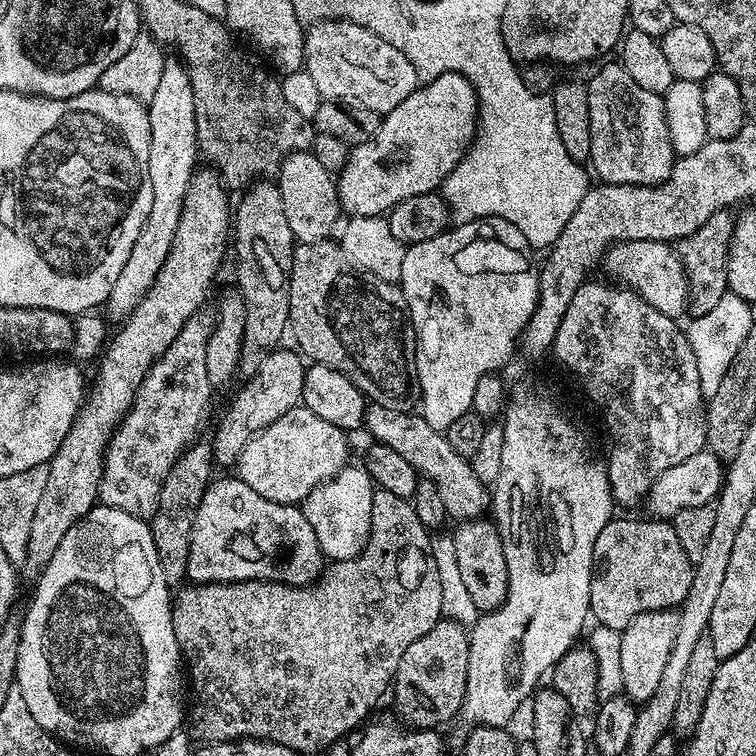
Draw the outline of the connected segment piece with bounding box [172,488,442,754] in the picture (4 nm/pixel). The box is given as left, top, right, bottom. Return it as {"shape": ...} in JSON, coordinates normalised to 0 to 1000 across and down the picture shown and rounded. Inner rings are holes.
{"shape":[[[497,646],[492,652],[492,708],[487,710],[487,721],[468,738],[435,745],[411,775],[370,772],[365,767],[325,767],[316,772],[245,771],[228,795],[228,827],[246,874],[253,919],[254,915],[259,919],[259,933],[251,937],[253,978],[271,984],[300,979],[356,979],[407,997],[423,995],[443,979],[452,978],[459,968],[468,967],[491,944],[492,935],[507,923],[508,914],[512,910],[515,914],[524,898],[526,876],[532,876],[532,865],[537,865],[537,854],[558,844],[558,839],[563,839],[585,817],[585,774],[579,771],[579,749],[574,743],[571,717],[569,702],[553,688],[545,661],[526,659],[526,653],[516,653],[516,648]]]}

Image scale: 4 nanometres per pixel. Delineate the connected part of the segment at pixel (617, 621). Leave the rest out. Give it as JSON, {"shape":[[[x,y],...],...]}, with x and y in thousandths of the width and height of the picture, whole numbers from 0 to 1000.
{"shape":[[[811,685],[786,717],[786,755],[780,770],[782,813],[788,825],[823,833],[839,816],[865,807],[898,806],[913,780],[918,742],[907,738],[897,706],[878,685]]]}

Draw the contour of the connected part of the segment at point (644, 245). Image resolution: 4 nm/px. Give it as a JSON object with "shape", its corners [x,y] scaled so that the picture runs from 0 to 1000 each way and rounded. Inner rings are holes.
{"shape":[[[817,317],[806,327],[799,336],[796,354],[806,360],[813,374],[835,381],[848,392],[865,410],[890,421],[899,421],[903,413],[909,414],[913,407],[910,394],[910,360],[905,356],[903,343],[888,321],[876,317]]]}

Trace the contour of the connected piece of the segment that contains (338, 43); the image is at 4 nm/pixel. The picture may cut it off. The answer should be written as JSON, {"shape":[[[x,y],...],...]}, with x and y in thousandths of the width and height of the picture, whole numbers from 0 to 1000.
{"shape":[[[466,26],[417,28],[402,45],[402,90],[430,134],[501,151],[521,146],[526,135],[537,135],[553,115],[553,97],[542,77]]]}

